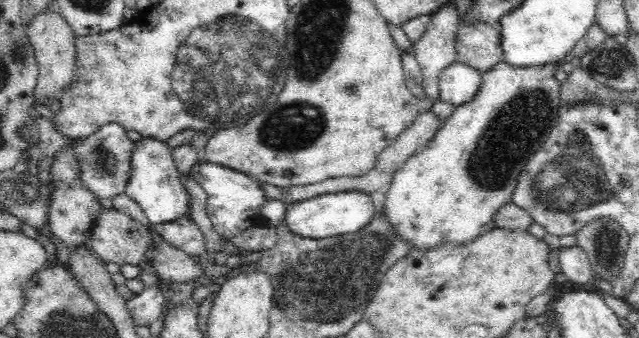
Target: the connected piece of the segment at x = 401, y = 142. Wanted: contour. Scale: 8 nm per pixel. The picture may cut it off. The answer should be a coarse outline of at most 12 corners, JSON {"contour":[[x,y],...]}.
{"contour":[[430,109],[378,155],[364,176],[284,187],[289,205],[326,193],[384,191],[394,171],[442,128]]}

